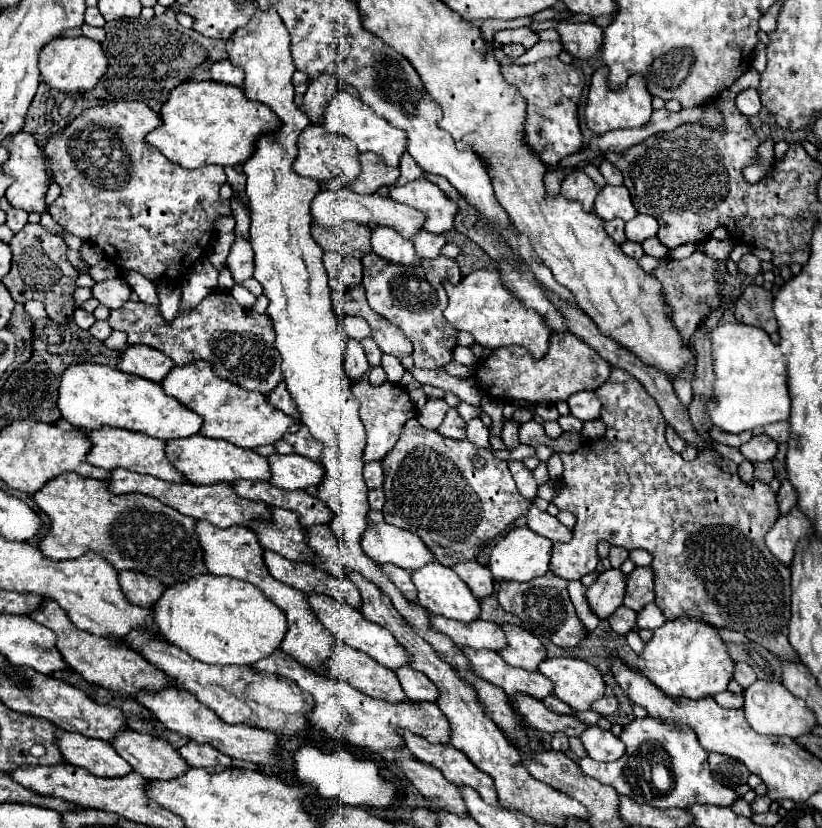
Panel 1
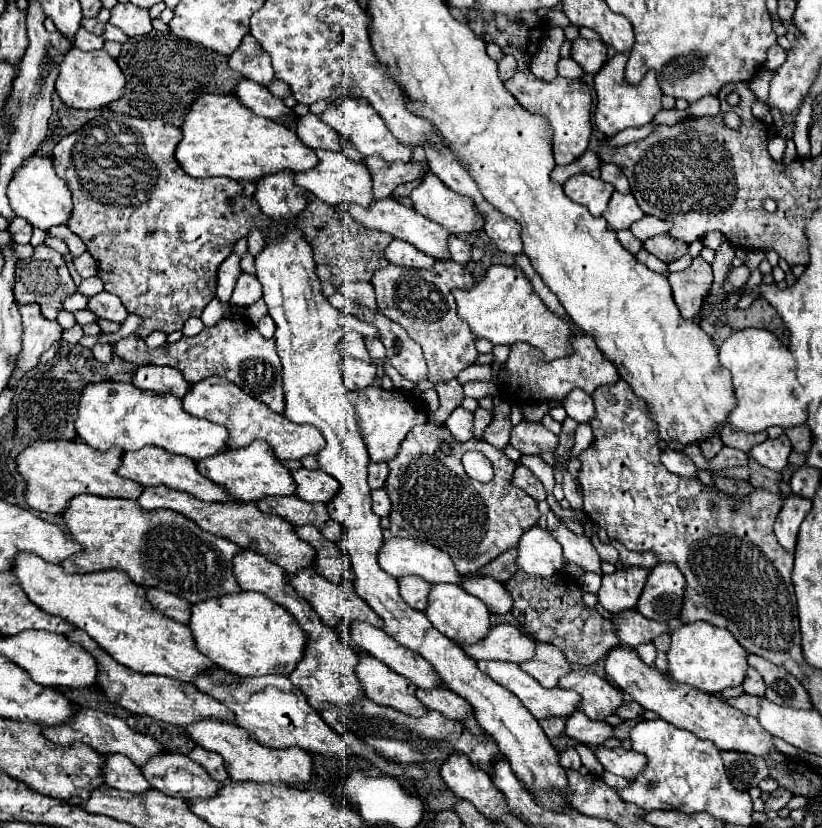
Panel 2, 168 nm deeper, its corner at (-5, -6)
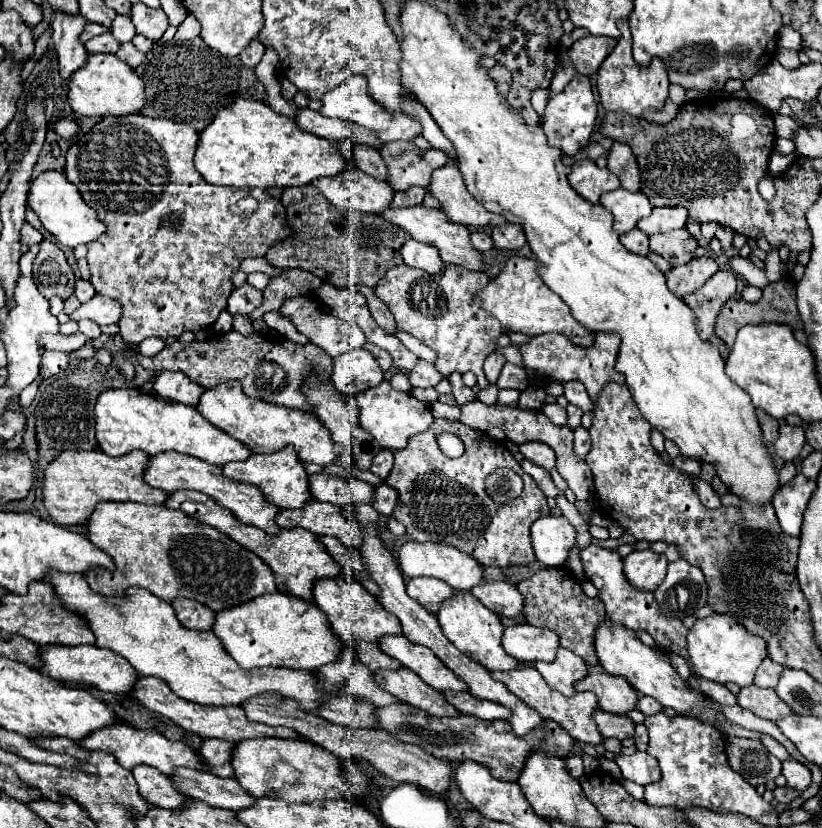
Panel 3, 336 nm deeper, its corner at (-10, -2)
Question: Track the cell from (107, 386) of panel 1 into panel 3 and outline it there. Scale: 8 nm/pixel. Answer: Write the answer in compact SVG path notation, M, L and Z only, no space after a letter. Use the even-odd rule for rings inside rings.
M140 389L102 391L94 407L94 417L98 445L112 457L124 455L132 449L142 449L148 455L160 451L178 451L212 465L224 465L228 461L242 461L252 453L244 443L232 439L228 433L208 423L196 411L196 407L162 399L155 393L146 393Z

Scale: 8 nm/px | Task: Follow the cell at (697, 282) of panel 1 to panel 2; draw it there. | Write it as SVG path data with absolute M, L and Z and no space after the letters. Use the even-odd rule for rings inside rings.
M695 257L693 263L677 273L667 275L673 291L673 299L685 319L697 317L705 297L709 295L713 273L711 265L703 261L703 257Z

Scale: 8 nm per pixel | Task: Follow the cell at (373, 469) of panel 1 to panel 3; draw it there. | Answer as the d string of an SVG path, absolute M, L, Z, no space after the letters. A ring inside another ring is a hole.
M382 449L382 451L374 457L370 471L372 471L374 475L378 475L380 479L386 479L386 477L390 475L392 467L394 467L394 455L392 455L392 451Z

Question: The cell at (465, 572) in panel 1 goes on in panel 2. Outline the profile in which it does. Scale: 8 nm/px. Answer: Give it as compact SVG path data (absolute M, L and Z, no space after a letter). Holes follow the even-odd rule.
M475 575L471 579L463 579L461 587L467 593L479 597L487 605L489 613L505 615L505 613L509 613L513 609L513 597L505 589L505 585L495 581L493 577L479 577L479 575Z

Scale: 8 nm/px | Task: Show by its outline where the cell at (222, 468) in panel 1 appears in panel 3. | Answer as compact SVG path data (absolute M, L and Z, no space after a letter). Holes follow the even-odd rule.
M282 447L280 451L274 453L252 453L246 461L226 463L222 467L222 473L232 481L256 485L264 493L264 497L268 497L268 501L280 509L302 507L306 501L312 499L308 493L308 473L304 471L302 463L296 459L294 447Z

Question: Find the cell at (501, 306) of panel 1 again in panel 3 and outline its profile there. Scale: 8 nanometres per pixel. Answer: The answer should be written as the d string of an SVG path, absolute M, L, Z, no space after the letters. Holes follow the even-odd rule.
M510 257L504 269L496 275L496 279L492 279L484 289L476 293L484 311L494 315L502 323L502 329L506 333L514 331L514 333L524 333L528 337L542 333L560 333L568 337L574 345L590 347L594 343L594 333L572 317L570 307L544 285L536 269L538 269L536 259Z

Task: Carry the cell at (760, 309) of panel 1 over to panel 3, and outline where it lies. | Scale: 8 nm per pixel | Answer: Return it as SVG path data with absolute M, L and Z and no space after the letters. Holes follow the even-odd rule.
M780 279L776 283L770 283L764 289L764 295L762 295L762 299L758 303L746 303L742 299L728 299L724 303L724 307L720 309L720 315L718 315L718 321L716 321L716 335L728 347L732 347L734 337L736 337L736 333L738 333L740 327L744 327L748 323L766 323L766 321L784 323L784 325L788 325L792 329L802 329L802 321L800 321L798 309L796 309L796 289L794 289L794 281Z

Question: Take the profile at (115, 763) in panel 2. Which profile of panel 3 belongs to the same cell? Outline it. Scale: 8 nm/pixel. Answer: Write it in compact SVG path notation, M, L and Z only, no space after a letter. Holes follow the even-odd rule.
M140 765L140 767L134 767L132 773L134 773L134 779L136 779L136 783L138 783L140 795L142 795L148 803L158 805L158 807L166 807L166 809L178 809L178 807L186 801L186 797L180 795L180 793L170 785L168 775L156 771L154 767Z

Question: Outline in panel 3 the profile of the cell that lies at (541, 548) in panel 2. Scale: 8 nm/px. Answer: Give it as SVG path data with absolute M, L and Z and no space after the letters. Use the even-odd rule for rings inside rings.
M542 517L532 525L532 547L536 559L546 567L560 567L568 559L576 531L566 517Z

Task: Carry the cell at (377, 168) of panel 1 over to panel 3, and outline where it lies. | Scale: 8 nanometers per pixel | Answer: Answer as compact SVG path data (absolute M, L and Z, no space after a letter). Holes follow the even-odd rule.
M412 141L384 143L380 147L380 155L388 167L388 183L394 191L404 191L412 185L428 187L432 171L448 163L444 151L422 151Z

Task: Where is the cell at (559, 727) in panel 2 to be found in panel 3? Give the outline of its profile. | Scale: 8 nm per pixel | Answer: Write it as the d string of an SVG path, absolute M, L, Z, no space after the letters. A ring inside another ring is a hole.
M394 703L388 707L378 707L374 711L374 715L378 721L378 729L388 731L392 737L402 739L404 743L418 745L428 755L432 753L438 759L480 761L486 767L490 767L494 777L504 779L504 781L516 781L518 779L518 775L524 767L524 759L528 757L528 753L534 747L544 749L550 755L568 757L570 749L574 745L574 739L556 721L550 721L550 719L544 721L540 731L532 731L526 737L514 737L508 721L480 721L480 719L468 717L468 715L434 717L434 715L428 715L428 713L424 713L412 705L406 705L406 703Z

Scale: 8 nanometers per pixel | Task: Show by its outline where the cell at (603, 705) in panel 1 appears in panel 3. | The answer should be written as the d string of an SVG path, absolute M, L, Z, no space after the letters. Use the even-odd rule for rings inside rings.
M640 697L636 709L642 711L644 715L656 715L656 713L662 711L662 705L656 699L652 699L652 697Z

